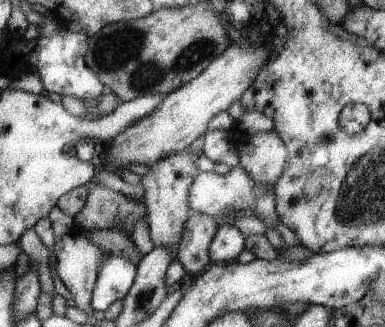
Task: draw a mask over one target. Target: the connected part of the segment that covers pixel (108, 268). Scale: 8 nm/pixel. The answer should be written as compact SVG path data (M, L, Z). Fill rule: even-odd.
M106 253L99 270L96 287L93 289L92 304L96 311L106 311L114 301L125 299L133 287L137 265L122 256Z

